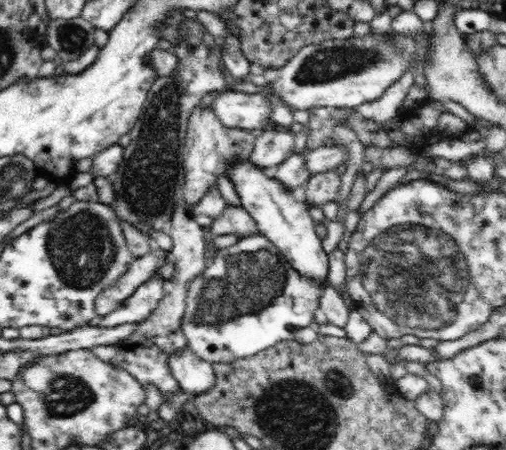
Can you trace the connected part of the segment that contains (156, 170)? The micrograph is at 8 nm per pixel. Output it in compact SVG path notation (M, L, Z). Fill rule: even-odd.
M187 17L181 26L181 39L177 45L172 45L171 52L178 59L176 70L167 77L157 77L151 84L145 105L140 112L136 126L130 131L131 141L124 147L123 159L118 170L106 177L113 184L115 199L112 210L118 218L125 220L133 226L144 231L146 235L150 229L167 232L171 229L171 218L175 205L183 196L185 170L182 165L184 160L183 148L185 145L185 132L188 129L189 116L195 107L200 104L203 96L208 93L219 93L231 90L223 77L225 62L219 58L219 50L210 51L203 41L206 28L197 20L188 20Z

